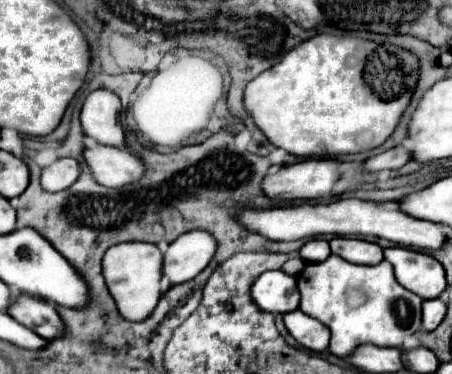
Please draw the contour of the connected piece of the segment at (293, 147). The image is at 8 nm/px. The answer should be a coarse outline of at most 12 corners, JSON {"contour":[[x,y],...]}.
{"contour":[[318,33],[250,81],[276,147],[380,147],[418,57]]}

